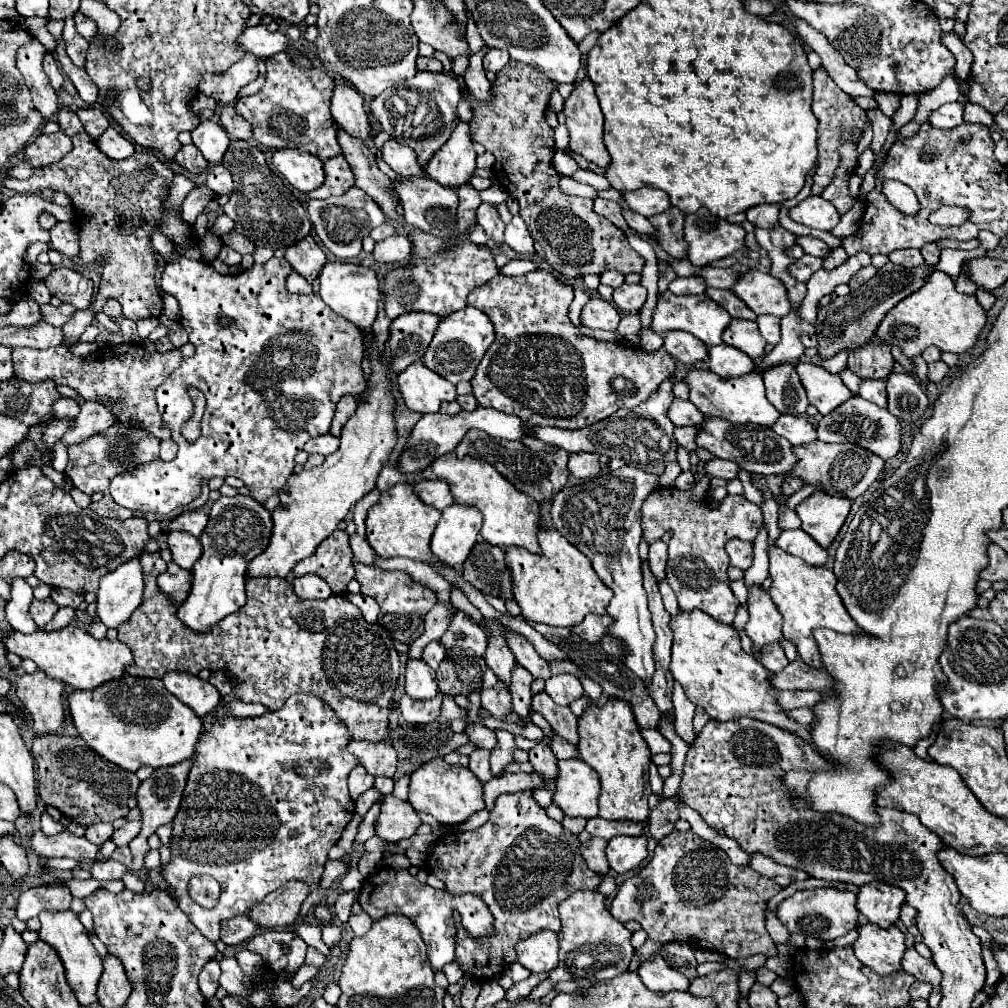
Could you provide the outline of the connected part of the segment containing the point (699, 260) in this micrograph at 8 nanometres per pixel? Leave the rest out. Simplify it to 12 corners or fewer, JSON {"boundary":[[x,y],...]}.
{"boundary":[[688,214],[688,260],[708,266],[742,250],[746,232],[710,214]]}

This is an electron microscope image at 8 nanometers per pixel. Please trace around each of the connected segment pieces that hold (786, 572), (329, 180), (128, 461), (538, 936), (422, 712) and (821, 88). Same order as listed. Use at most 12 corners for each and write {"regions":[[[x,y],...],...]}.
{"regions":[[[762,494],[770,596],[784,636],[822,668],[816,628],[862,634],[828,568],[774,548],[778,502]],[[344,156],[324,162],[326,180],[308,198],[338,196],[354,186]],[[112,424],[68,448],[66,474],[90,508],[106,518],[140,512],[110,500],[110,480],[136,462],[158,458],[160,440]],[[540,930],[516,944],[516,962],[530,972],[558,966],[558,938]],[[442,694],[414,700],[399,707],[406,722],[428,724],[440,716]],[[814,72],[818,170],[812,194],[840,164],[840,128],[870,124],[828,76]]]}

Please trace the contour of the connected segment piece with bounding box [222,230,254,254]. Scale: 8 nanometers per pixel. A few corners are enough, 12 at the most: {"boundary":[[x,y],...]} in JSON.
{"boundary":[[234,230],[222,242],[240,254],[252,254],[254,246]]}

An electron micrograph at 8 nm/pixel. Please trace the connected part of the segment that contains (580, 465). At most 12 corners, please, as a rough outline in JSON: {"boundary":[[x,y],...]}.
{"boundary":[[572,454],[568,470],[576,478],[600,472],[596,454]]}

